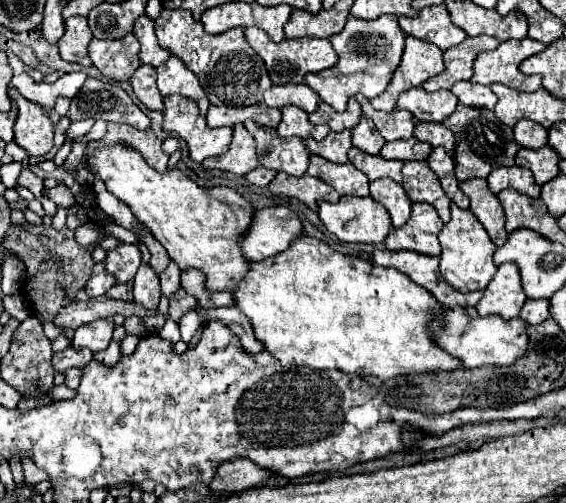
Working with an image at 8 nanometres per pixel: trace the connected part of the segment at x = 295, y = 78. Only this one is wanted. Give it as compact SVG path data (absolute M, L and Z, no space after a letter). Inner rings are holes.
M247 28L245 30L245 38L249 42L249 46L263 58L267 70L269 70L269 78L275 86L283 86L283 84L303 84L305 74L309 72L319 72L323 68L331 68L337 62L337 54L331 46L329 40L317 40L317 38L299 38L299 40L283 40L279 44L271 42L269 36L261 30L261 28Z

